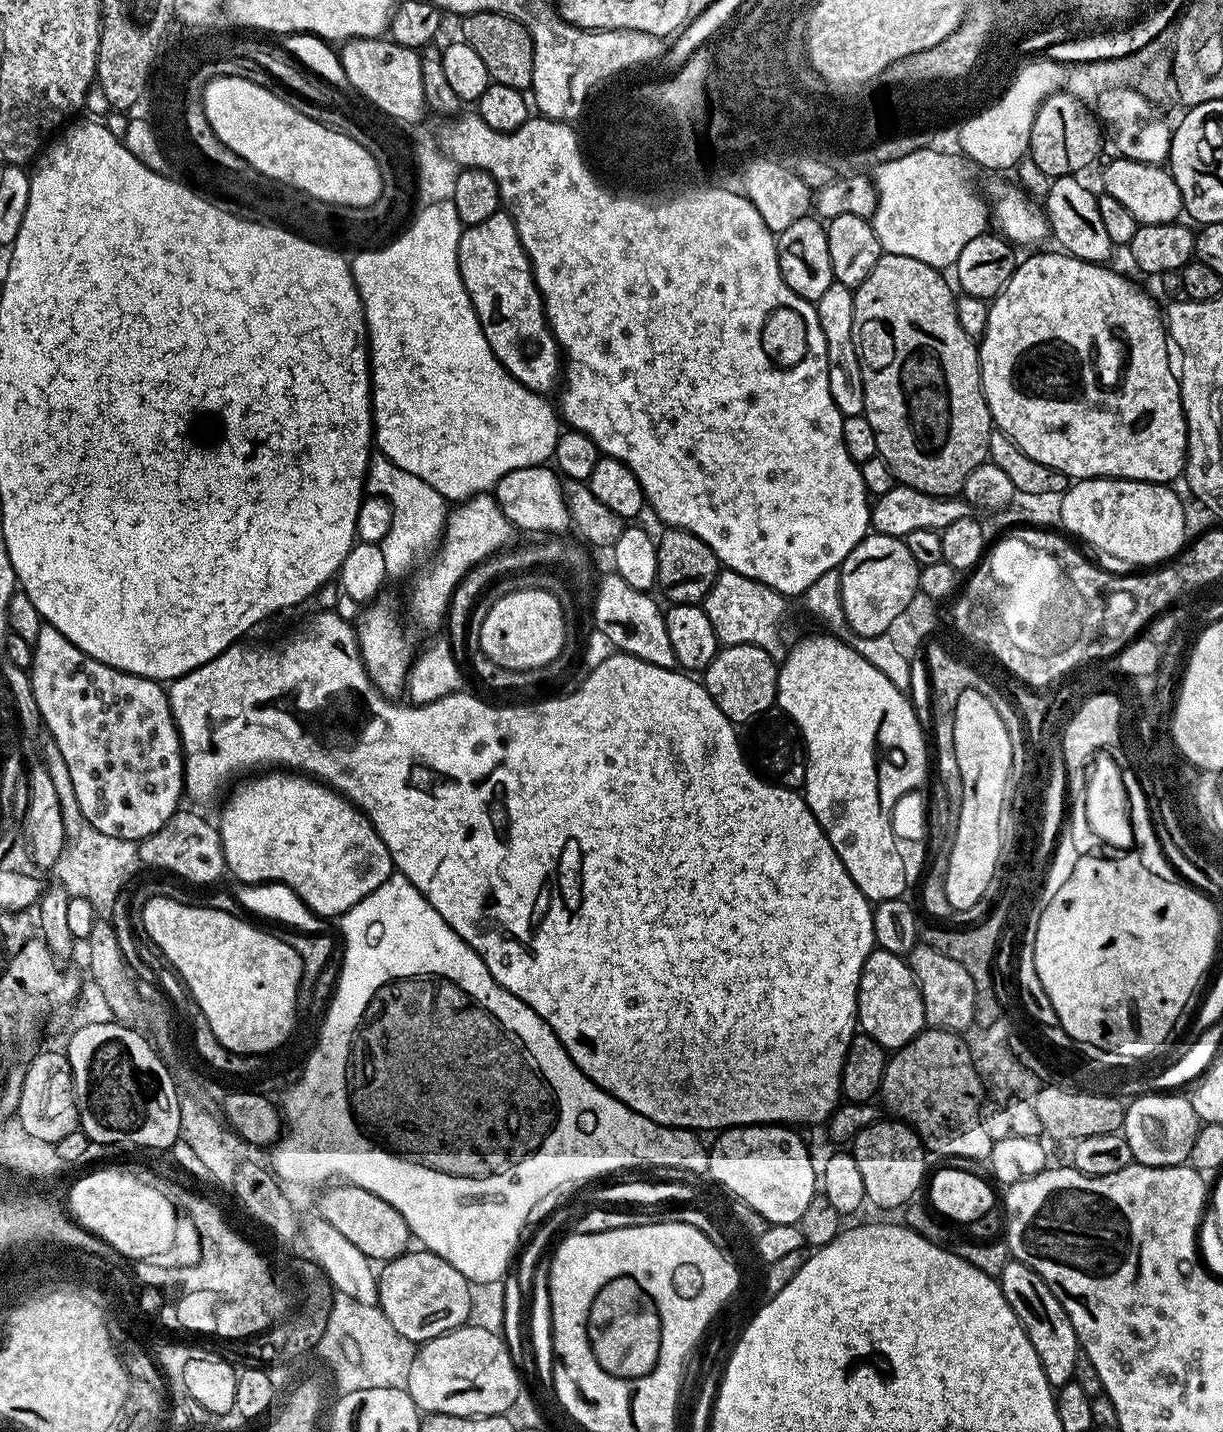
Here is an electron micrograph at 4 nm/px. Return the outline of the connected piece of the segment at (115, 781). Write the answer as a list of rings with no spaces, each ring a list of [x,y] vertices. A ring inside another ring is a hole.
[[[41,623],[38,630],[38,638],[32,644],[32,666],[30,669],[32,678],[32,693],[34,702],[38,702],[40,719],[43,727],[51,734],[58,744],[59,753],[62,754],[63,761],[70,772],[70,782],[74,786],[74,795],[78,800],[78,807],[84,815],[84,823],[94,830],[102,830],[102,834],[110,834],[110,838],[122,838],[123,840],[135,840],[137,842],[151,836],[155,831],[166,826],[168,820],[181,807],[180,796],[185,795],[184,791],[184,749],[180,746],[180,731],[176,729],[176,723],[170,710],[168,693],[163,683],[155,680],[147,680],[145,676],[135,676],[129,672],[123,672],[117,668],[112,668],[109,664],[98,662],[90,658],[70,638],[66,638],[54,626]]]

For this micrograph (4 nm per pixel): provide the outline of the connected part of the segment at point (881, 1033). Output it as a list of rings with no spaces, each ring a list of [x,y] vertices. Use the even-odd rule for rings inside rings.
[[[877,947],[866,958],[856,995],[856,1019],[859,1031],[874,1038],[874,1042],[886,1050],[905,1048],[924,1031],[926,1025],[922,994],[903,955]]]

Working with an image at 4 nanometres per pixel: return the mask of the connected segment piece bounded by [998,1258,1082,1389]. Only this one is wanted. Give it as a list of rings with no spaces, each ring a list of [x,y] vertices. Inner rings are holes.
[[[1011,1258],[1006,1262],[1006,1270],[1002,1270],[998,1283],[1010,1310],[1014,1310],[1018,1322],[1026,1330],[1030,1346],[1034,1346],[1034,1354],[1038,1354],[1038,1362],[1042,1362],[1042,1374],[1046,1374],[1053,1389],[1066,1386],[1073,1380],[1074,1366],[1082,1349],[1066,1310],[1062,1310],[1062,1302],[1058,1302],[1054,1290],[1050,1290],[1035,1270]]]

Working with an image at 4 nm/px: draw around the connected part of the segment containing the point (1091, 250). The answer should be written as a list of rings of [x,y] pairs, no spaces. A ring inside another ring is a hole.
[[[1058,176],[1049,184],[1052,185],[1048,188],[1048,201],[1043,201],[1042,207],[1048,217],[1051,239],[1056,239],[1060,243],[1057,245],[1069,256],[1091,264],[1108,262],[1114,246],[1098,214],[1097,193],[1091,192],[1076,176]]]

